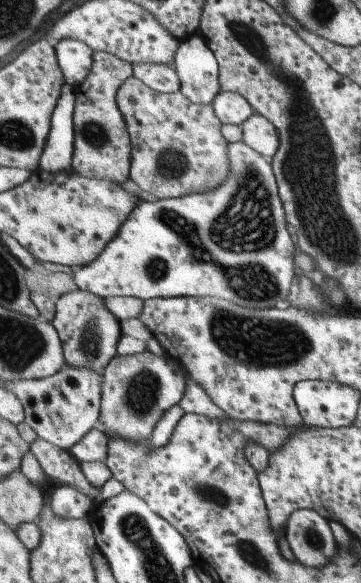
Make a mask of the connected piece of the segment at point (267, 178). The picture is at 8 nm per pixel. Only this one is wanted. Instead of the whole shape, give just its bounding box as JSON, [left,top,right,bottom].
[73,142,299,309]

